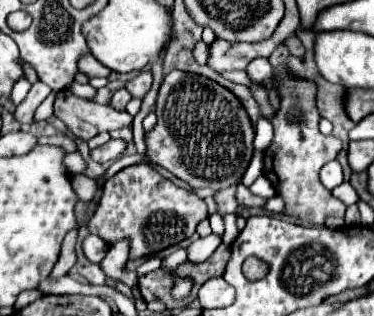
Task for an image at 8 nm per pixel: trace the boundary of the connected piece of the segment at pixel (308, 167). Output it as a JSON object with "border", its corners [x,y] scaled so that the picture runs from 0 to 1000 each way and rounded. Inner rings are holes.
{"border":[[[762,228],[746,241],[751,253],[751,335],[730,367],[725,392],[735,405],[735,430],[725,462],[709,475],[703,500],[703,551],[725,570],[741,601],[741,620],[762,639],[762,677],[832,703],[842,715],[864,715],[874,690],[922,690],[922,646],[901,633],[856,576],[853,544],[874,513],[901,500],[912,475],[912,443],[896,430],[864,430],[853,418],[853,354],[842,342],[842,266],[816,253],[783,253]]]}

